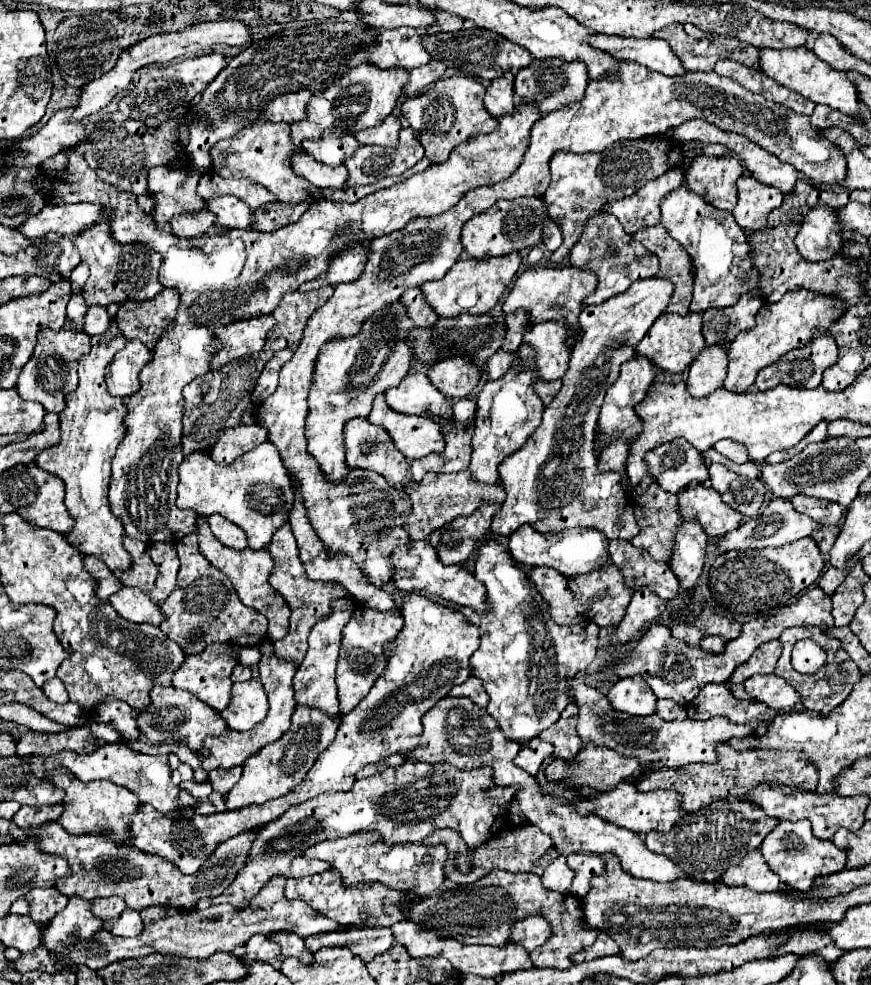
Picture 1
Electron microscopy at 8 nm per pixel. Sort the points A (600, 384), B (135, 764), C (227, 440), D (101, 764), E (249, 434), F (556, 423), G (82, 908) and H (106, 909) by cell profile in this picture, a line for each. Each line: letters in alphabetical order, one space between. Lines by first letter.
A F
B D
C E
G
H

